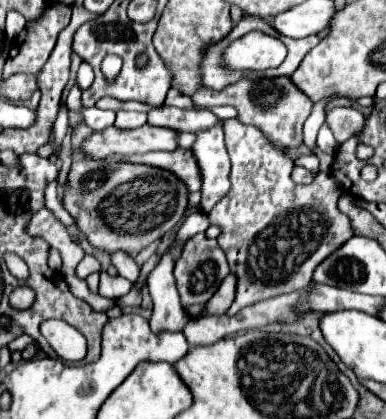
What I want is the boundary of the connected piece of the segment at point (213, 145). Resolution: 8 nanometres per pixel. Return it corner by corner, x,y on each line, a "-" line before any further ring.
217,124
201,132
191,150
195,152
195,158
199,160
199,166
203,168
203,190
201,190
203,196
199,206
207,214
231,190
231,180
229,180
231,164
223,144
221,126

